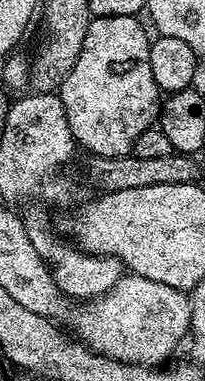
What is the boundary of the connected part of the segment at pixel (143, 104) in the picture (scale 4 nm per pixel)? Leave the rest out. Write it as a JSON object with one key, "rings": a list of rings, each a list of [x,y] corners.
{"rings":[[[95,17],[88,27],[88,35],[84,35],[84,47],[80,47],[80,59],[76,59],[76,67],[68,71],[64,79],[60,96],[64,103],[64,111],[68,119],[68,127],[72,127],[72,135],[79,146],[87,150],[87,154],[95,157],[129,157],[133,154],[136,139],[145,129],[151,128],[157,122],[160,112],[160,90],[156,79],[152,79],[152,63],[150,62],[151,34],[146,34],[146,29],[141,25],[138,17]]]}

